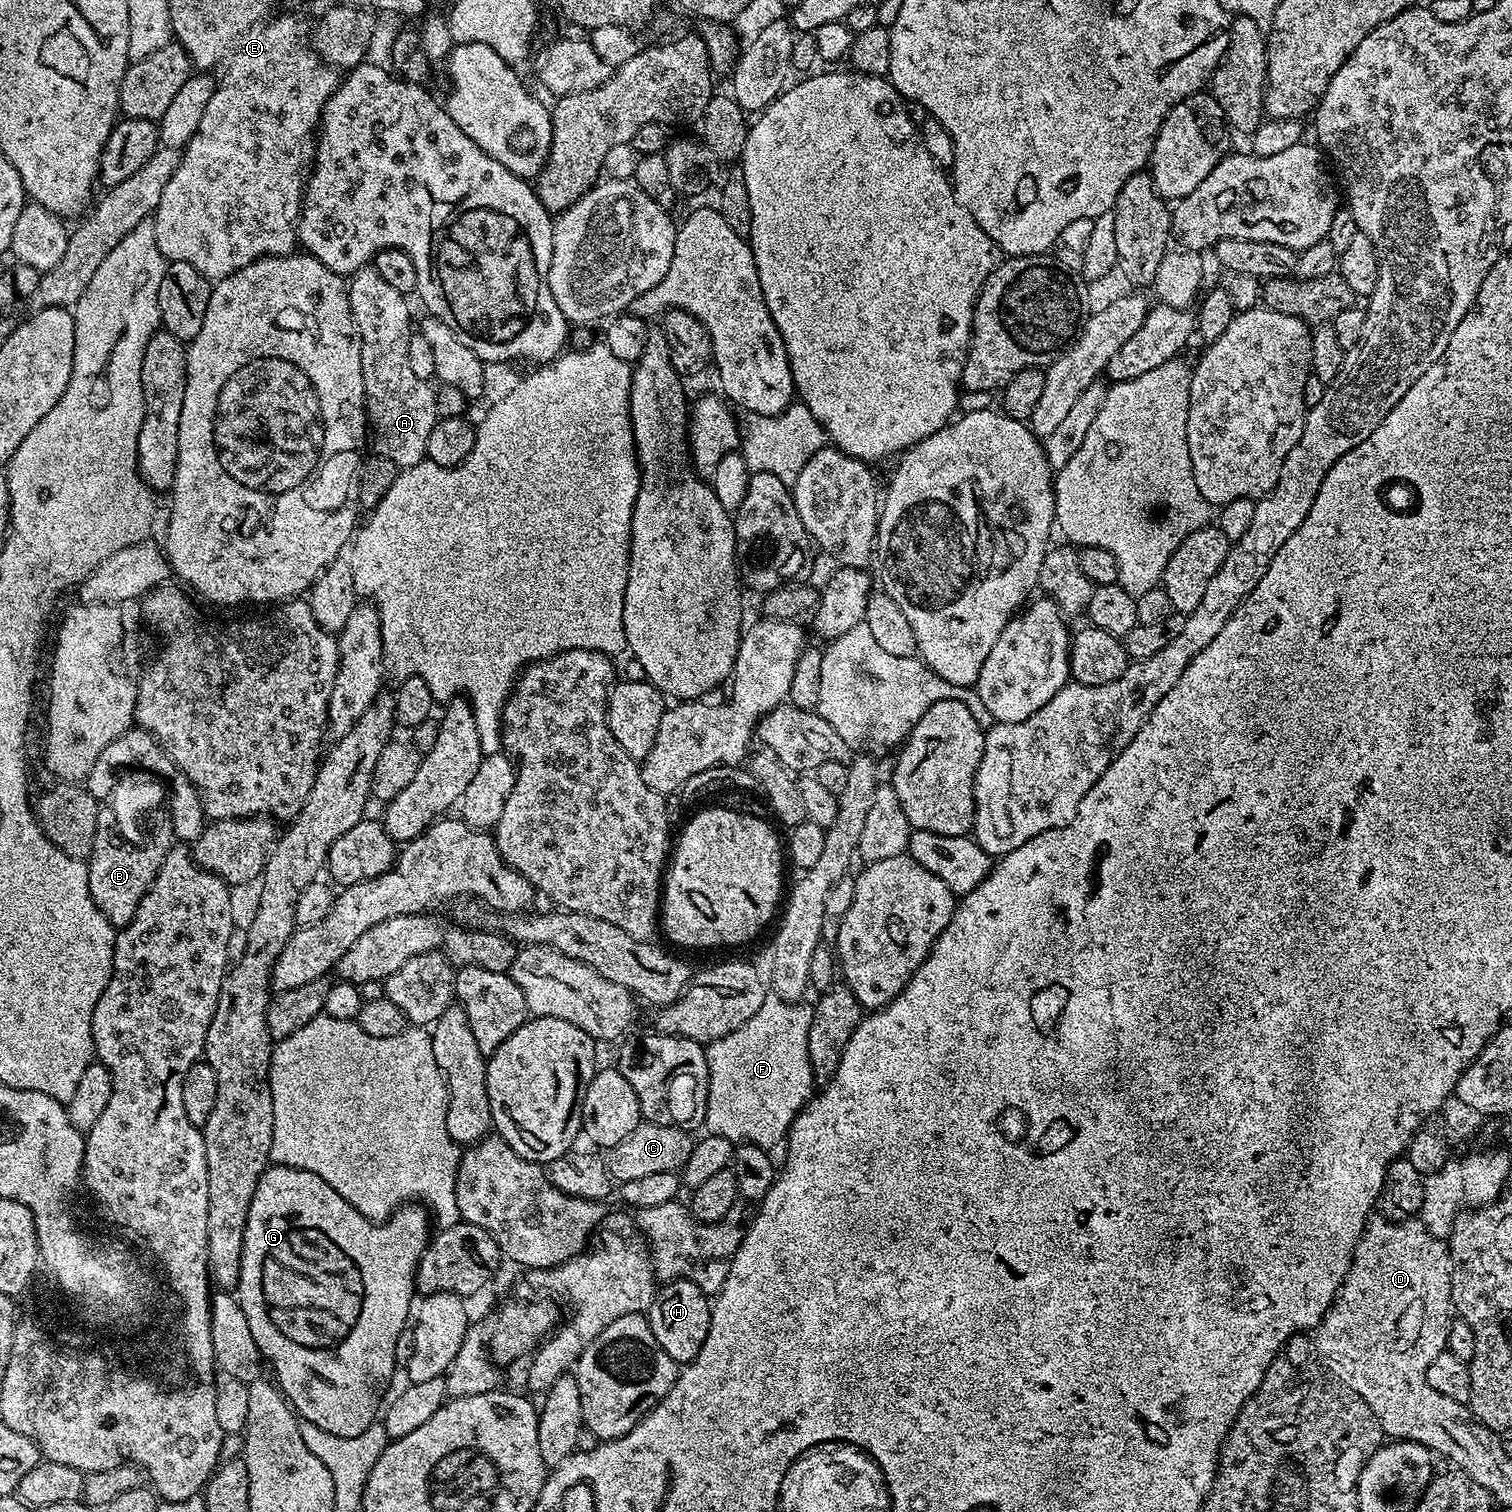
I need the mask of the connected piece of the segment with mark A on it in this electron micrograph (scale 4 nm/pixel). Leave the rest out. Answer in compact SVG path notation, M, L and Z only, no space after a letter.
M365 266L352 273L348 284L348 301L352 317L360 331L362 342L362 382L364 383L364 411L368 414L370 436L376 439L375 455L390 458L397 469L403 470L421 464L428 455L426 442L430 442L430 430L434 430L437 422L436 393L433 385L427 380L414 375L410 370L409 347L410 338L414 335L412 328L412 312L408 309L409 297L403 292L394 290L382 274L378 274L375 266Z

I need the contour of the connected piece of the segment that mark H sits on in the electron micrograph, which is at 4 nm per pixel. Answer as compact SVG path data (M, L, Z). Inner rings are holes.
M670 1280L659 1285L646 1315L650 1330L654 1330L654 1338L658 1338L658 1346L674 1358L676 1365L683 1366L695 1358L698 1350L702 1350L702 1342L706 1342L706 1334L710 1330L711 1313L709 1293L689 1280Z

